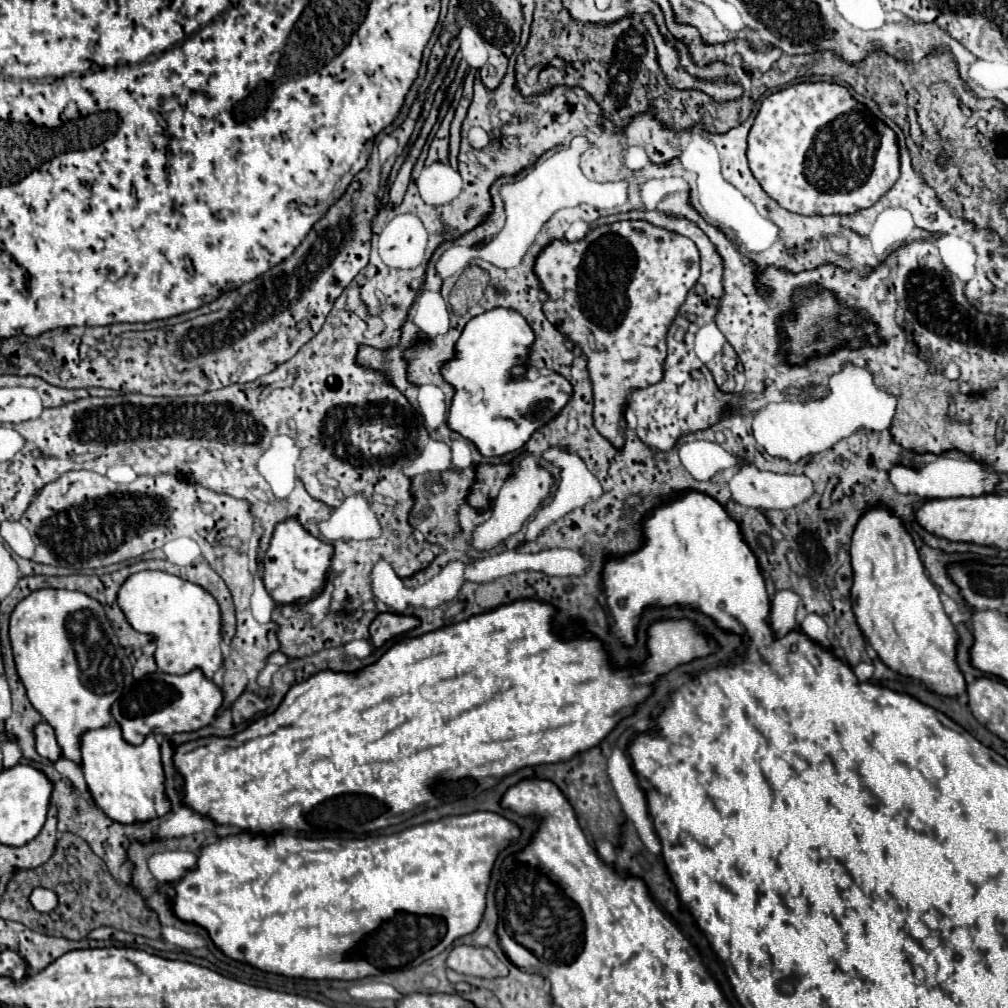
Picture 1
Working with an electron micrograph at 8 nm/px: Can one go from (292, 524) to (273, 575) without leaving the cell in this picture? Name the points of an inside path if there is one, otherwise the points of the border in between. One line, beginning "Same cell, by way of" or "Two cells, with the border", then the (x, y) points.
Same cell, by way of (281, 552), (280, 570)

